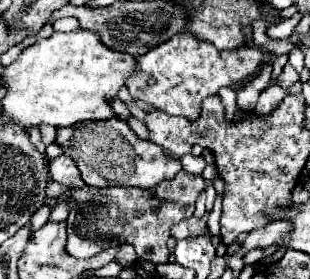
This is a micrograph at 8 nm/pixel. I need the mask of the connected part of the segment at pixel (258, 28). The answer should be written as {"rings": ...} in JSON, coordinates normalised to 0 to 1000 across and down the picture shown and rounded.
{"rings":[[[852,72],[813,75],[816,93],[816,151],[823,161],[855,161],[871,136],[858,122],[861,82]]]}

